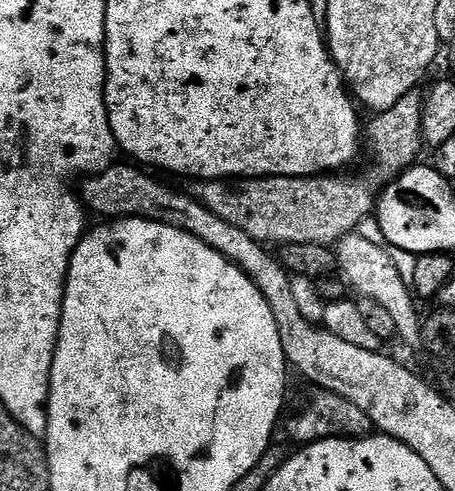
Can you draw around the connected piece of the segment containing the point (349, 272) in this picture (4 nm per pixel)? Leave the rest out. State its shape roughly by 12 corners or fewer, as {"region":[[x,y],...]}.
{"region":[[359,233],[336,244],[350,292],[373,298],[416,344],[422,316],[382,244]]}

